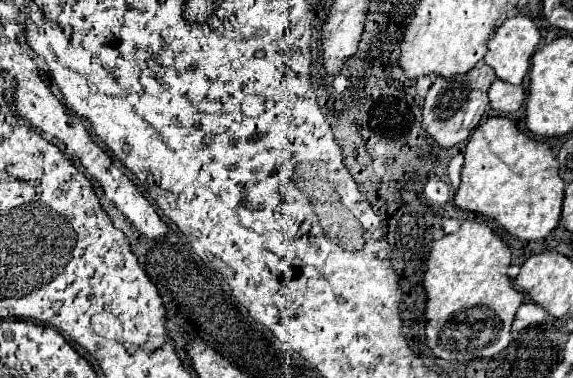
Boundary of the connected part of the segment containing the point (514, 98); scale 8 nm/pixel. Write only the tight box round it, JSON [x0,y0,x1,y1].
[489,79,527,113]

